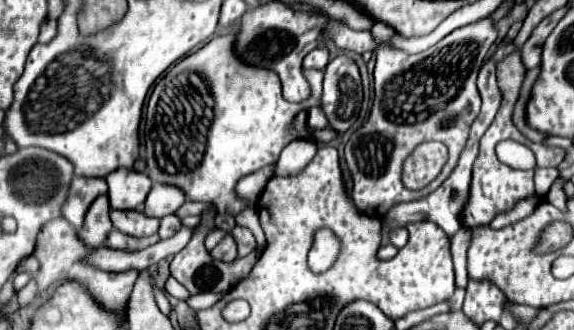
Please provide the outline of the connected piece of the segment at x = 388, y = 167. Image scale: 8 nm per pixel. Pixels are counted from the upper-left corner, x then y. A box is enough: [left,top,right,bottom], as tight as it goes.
[345,19,497,219]

